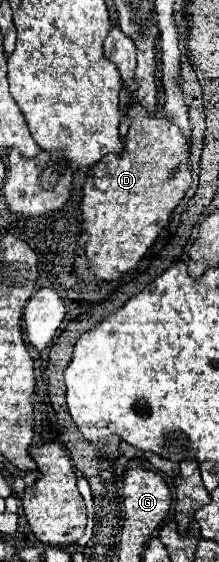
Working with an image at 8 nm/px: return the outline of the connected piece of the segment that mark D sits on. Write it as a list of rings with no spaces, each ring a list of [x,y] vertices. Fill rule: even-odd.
[[[138,104],[128,110],[128,116],[132,118],[132,126],[124,138],[124,150],[120,154],[108,154],[100,162],[96,162],[90,168],[84,184],[82,226],[90,236],[86,258],[98,280],[114,280],[132,270],[138,260],[145,257],[146,250],[152,246],[160,230],[168,224],[174,208],[180,204],[192,184],[190,142],[184,138],[182,130],[165,117],[146,114],[146,110]]]

